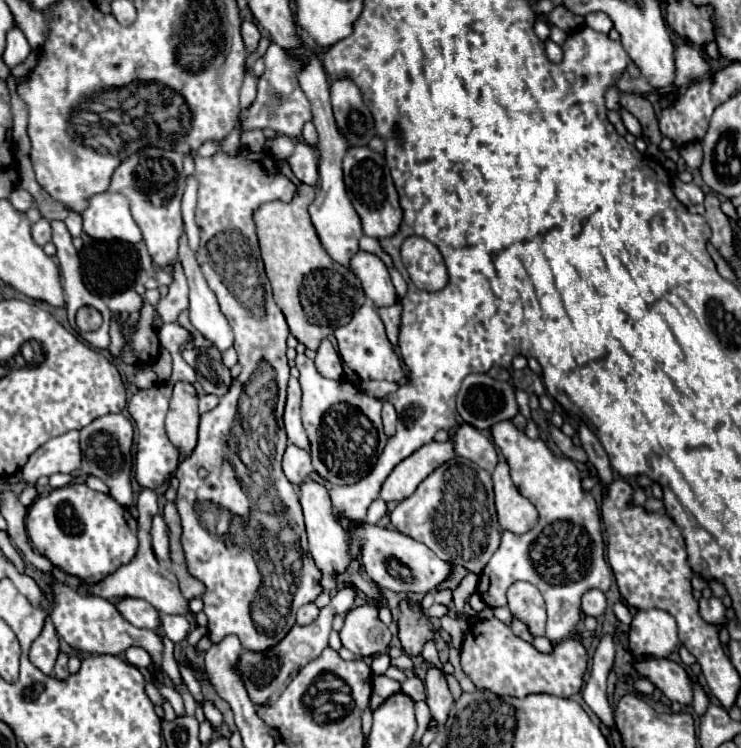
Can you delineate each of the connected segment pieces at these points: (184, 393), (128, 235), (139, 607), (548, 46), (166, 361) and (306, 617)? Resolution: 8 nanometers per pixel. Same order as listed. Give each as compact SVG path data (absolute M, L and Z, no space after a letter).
M177 381L173 385L171 409L167 413L165 429L169 439L185 455L189 455L197 445L197 423L199 423L197 391L191 383Z
M99 193L89 199L87 209L81 213L83 231L91 239L121 239L127 243L141 241L141 229L131 217L129 201L117 193Z
M123 599L117 603L117 609L135 627L147 627L147 629L161 627L161 621L159 621L161 613L153 605L147 605L147 601L143 599Z
M551 39L545 41L545 53L547 53L549 61L553 61L553 63L559 63L559 61L563 59L563 51L561 51L561 47L559 47L557 43L553 43Z
M161 349L159 359L157 359L157 363L153 365L153 371L159 375L159 381L161 381L161 383L163 383L163 381L169 381L169 377L171 377L171 355L169 355L169 351Z
M307 603L297 611L297 623L299 625L309 625L311 621L315 621L317 615L319 615L319 607L315 603Z

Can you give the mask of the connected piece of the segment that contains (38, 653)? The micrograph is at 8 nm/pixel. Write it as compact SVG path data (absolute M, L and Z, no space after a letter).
M47 615L45 619L45 627L41 631L41 635L33 641L31 645L31 651L29 651L29 659L35 667L39 667L43 673L51 675L53 671L53 665L55 665L55 659L57 659L57 653L59 653L59 639L57 639L57 633L55 633L55 627L51 623L51 617Z

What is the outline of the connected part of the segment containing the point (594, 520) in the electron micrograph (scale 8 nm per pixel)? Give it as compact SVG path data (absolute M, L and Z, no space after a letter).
M511 421L497 423L497 425L493 425L491 431L493 431L495 445L501 449L501 453L505 455L505 459L509 463L511 479L513 479L517 491L537 507L539 523L523 535L513 535L511 531L503 531L499 549L493 553L487 567L479 575L477 593L481 595L481 599L489 607L505 607L507 605L505 593L515 581L533 583L541 591L541 595L545 599L545 607L547 607L547 633L545 633L545 637L555 645L555 643L567 639L571 635L571 631L575 629L575 625L579 623L581 597L589 589L599 589L603 593L607 593L611 587L611 581L613 581L611 569L605 561L605 543L603 543L603 535L601 535L599 509L597 509L597 503L591 497L591 493L581 489L579 469L575 467L575 463L571 459L553 455L553 451L541 439L529 439Z

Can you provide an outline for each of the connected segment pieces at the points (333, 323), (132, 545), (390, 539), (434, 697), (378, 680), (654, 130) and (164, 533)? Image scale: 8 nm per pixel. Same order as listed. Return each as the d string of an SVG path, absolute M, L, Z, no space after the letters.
M301 185L291 203L273 201L259 207L255 225L275 303L287 319L291 335L307 349L317 351L329 333L351 321L351 315L365 303L365 293L359 279L347 267L335 263L323 249L307 211L313 197L315 189Z
M71 483L67 487L53 489L47 497L35 499L33 505L29 507L25 527L27 527L27 535L29 535L31 545L41 555L45 555L61 571L65 571L81 581L81 585L77 587L77 591L81 595L87 595L91 585L99 583L101 579L105 579L107 575L117 571L121 565L127 565L139 549L137 521L133 519L133 515L125 507L121 507L111 495L93 491L85 483Z
M337 517L337 519L339 519L339 523L341 523L341 527L349 533L351 543L353 543L355 547L359 547L363 569L367 571L367 575L371 577L371 581L375 581L381 589L391 589L391 591L407 593L407 595L409 595L409 593L423 593L423 595L425 595L425 593L433 591L441 581L445 581L445 579L449 577L449 573L451 573L451 563L439 559L427 545L423 545L423 543L411 539L409 535L399 533L397 529L385 529L385 527L379 527L379 525L365 523L365 521L359 523L359 525L355 525L353 521L347 521L347 517Z
M435 667L429 669L427 679L425 679L425 689L427 689L427 705L431 709L431 723L429 727L435 731L441 731L441 727L447 721L447 715L451 707L455 705L455 699L447 687L447 681L443 673Z
M385 675L373 677L373 693L381 695L383 699L387 699L387 697L391 697L391 695L399 693L399 691L401 691L401 685L399 685L397 681L393 681L393 679L385 677Z
M621 93L621 105L639 119L645 137L651 141L653 147L657 147L663 139L661 131L659 131L659 123L653 111L653 105L643 97L643 95L635 95L635 93Z
M155 515L153 527L151 527L151 545L153 553L161 563L169 561L169 529L161 515Z

